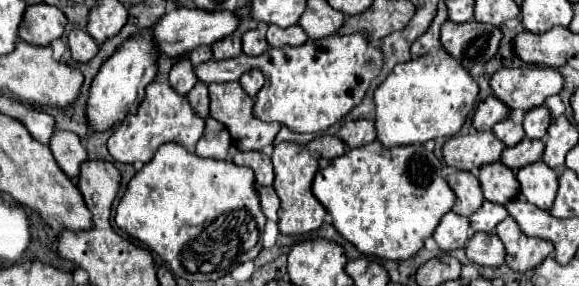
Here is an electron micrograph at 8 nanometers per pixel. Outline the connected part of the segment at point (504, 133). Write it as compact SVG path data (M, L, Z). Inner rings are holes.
M510 117L504 119L504 121L500 121L500 123L496 123L496 125L492 127L492 133L494 133L506 147L514 147L518 141L524 139L524 129L522 129L522 125L516 125Z

